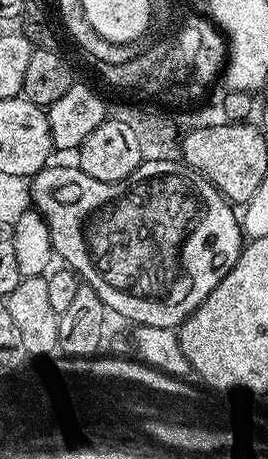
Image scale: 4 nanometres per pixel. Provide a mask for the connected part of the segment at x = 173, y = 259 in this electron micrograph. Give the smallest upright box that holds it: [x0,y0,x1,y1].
[30,160,245,328]

